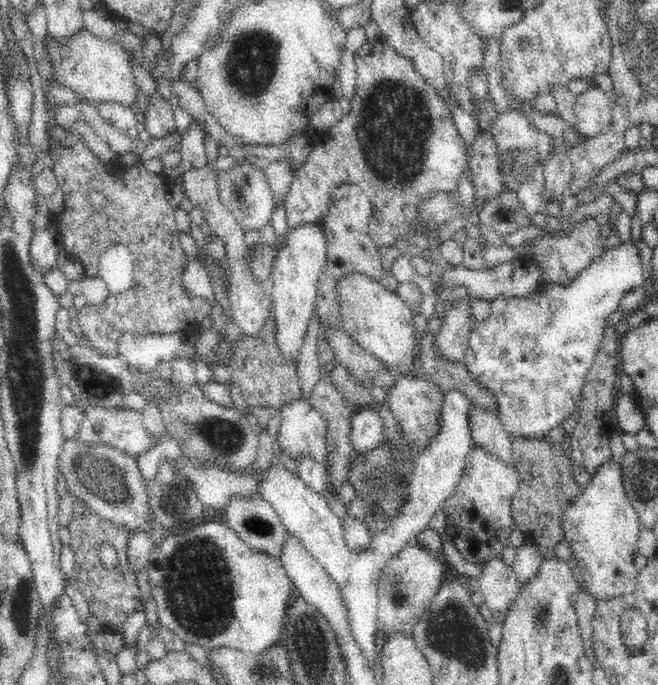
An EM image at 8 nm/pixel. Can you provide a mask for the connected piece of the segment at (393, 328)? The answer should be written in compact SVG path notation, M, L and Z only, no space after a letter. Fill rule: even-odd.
M360 272L339 277L337 293L339 298L336 308L341 321L340 328L354 338L363 350L393 368L397 379L409 376L408 368L412 366L412 352L416 346L411 306L400 299L398 292L390 292L386 282L380 283Z

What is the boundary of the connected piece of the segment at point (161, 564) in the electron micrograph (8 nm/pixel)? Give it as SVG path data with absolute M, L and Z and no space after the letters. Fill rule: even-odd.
M211 516L211 518L210 522L204 520L204 522L200 522L192 530L188 530L184 534L173 535L168 532L165 533L160 544L152 550L150 558L148 558L148 564L146 564L146 571L149 574L151 596L154 598L157 606L157 618L163 626L176 633L188 645L197 644L209 650L226 646L255 657L266 652L282 638L282 628L285 628L287 609L293 597L296 596L294 586L280 559L255 552L244 544L239 534L233 528L230 528L221 517Z

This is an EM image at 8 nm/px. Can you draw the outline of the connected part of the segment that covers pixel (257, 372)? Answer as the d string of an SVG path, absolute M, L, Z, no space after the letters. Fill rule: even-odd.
M271 312L270 316L266 317L266 323L257 336L248 337L242 334L240 341L234 344L232 363L230 366L220 363L214 367L213 380L220 384L230 384L230 382L239 384L240 394L248 406L264 407L264 409L268 408L278 412L285 405L300 400L302 390L300 390L300 384L296 384L297 359L284 358L280 354L280 347L276 343L278 325L273 317L273 312Z

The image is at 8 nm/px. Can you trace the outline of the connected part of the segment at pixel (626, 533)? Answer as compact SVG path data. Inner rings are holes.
M610 458L602 464L590 482L583 487L582 494L568 503L561 521L564 541L579 560L579 571L574 572L575 577L578 581L587 582L587 591L596 600L608 600L635 591L638 569L634 565L634 559L637 556L642 524L626 494L621 462Z

